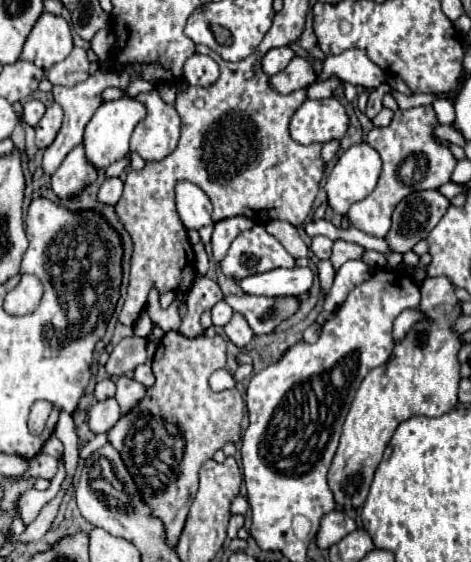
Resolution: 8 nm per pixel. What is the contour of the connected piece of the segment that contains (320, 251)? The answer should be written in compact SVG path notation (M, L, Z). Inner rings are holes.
M315 236L315 238L313 238L311 250L313 250L313 254L315 254L319 260L329 260L331 248L333 248L333 242L331 242L329 238L325 238L325 236Z

